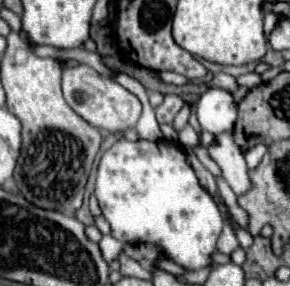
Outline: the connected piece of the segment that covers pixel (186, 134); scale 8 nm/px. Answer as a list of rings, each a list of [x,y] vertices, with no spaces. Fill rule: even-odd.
[[[186,124],[186,126],[180,130],[178,140],[180,140],[182,144],[192,144],[192,146],[196,146],[196,144],[198,144],[198,134],[196,134],[196,130],[194,130],[190,124]]]

